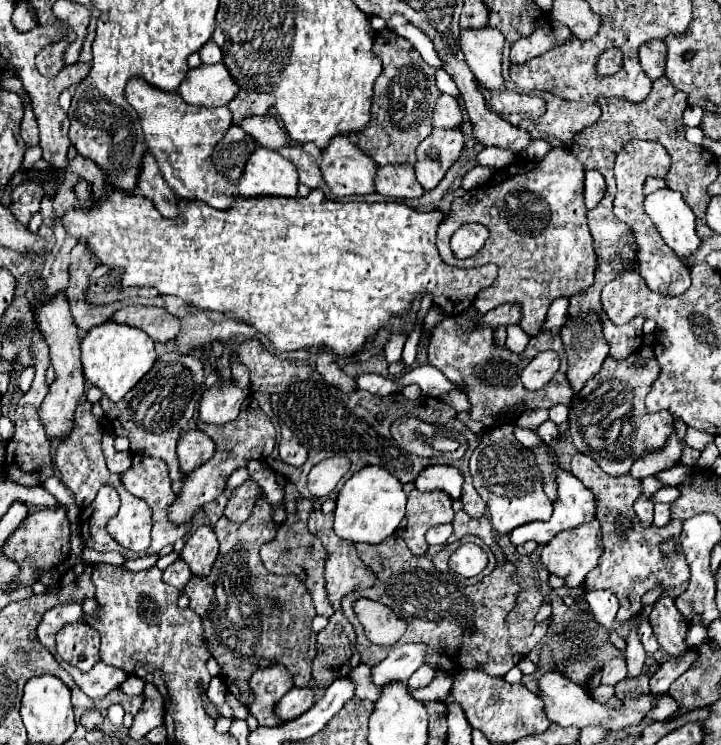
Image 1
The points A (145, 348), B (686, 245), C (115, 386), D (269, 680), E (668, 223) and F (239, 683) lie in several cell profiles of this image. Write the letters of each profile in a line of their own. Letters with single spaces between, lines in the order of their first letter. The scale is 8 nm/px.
A C
B E
D
F

